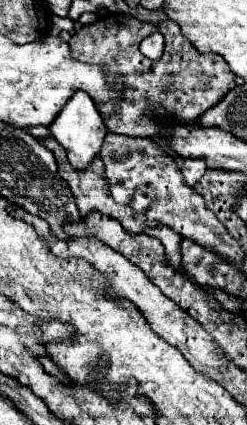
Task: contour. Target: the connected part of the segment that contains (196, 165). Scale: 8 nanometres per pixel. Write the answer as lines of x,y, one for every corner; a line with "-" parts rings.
188,159
188,161
182,163
182,169
180,171
182,171
184,183
188,187
194,187
200,181
200,177
206,173
206,165
200,159

